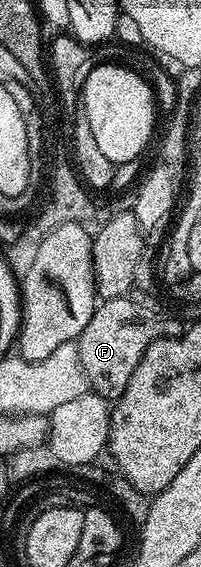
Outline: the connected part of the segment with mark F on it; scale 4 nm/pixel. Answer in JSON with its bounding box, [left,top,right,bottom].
[78,298,181,402]

